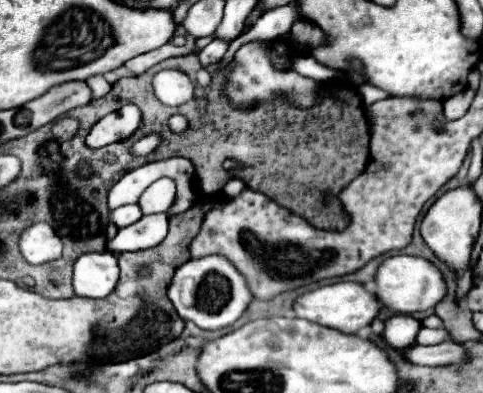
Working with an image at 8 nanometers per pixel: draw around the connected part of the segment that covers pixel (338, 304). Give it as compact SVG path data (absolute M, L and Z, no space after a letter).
M339 281L339 283L317 287L313 291L299 295L297 301L293 303L295 317L307 319L311 323L317 323L317 325L323 325L329 329L337 329L343 333L357 333L361 327L371 325L371 321L377 317L379 309L381 309L379 301L375 299L373 293L365 291L365 287L361 283L349 283L349 281Z

